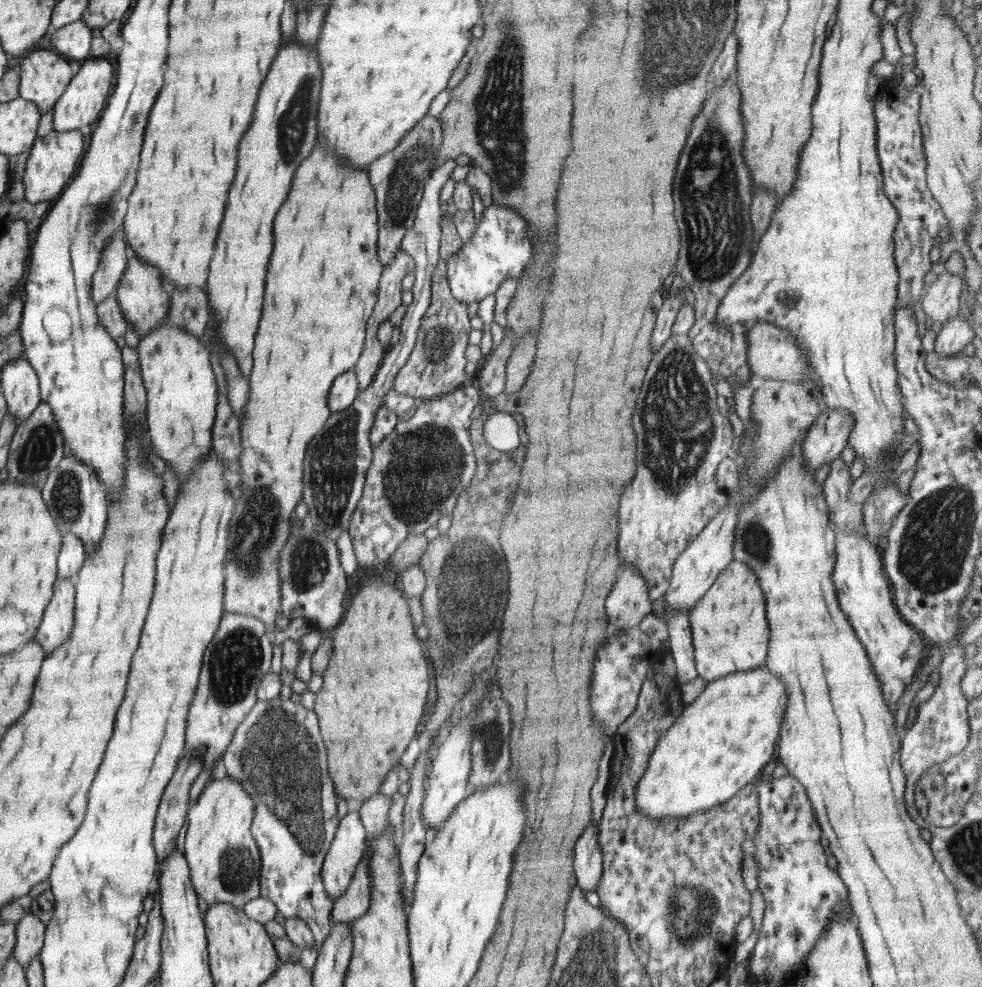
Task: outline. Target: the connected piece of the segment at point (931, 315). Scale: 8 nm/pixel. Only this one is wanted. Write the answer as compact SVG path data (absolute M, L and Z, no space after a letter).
M947 271L938 275L936 281L927 288L921 305L928 317L927 325L932 326L935 332L958 316L961 292L962 279L956 273Z

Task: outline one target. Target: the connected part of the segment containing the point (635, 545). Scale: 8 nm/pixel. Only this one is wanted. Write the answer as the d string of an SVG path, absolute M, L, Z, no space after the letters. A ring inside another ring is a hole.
M687 334L671 335L663 345L663 348L653 355L650 362L650 368L648 368L648 374L646 374L646 380L644 380L644 386L642 386L642 390L640 390L642 396L638 396L638 404L636 404L636 410L634 410L634 430L636 430L636 438L638 438L638 440L636 440L636 476L632 478L632 482L626 486L624 494L620 497L617 552L619 554L618 558L620 558L622 563L628 563L629 565L638 567L641 575L646 579L651 602L660 598L660 596L664 595L667 591L671 583L670 579L675 560L684 552L688 543L694 540L698 534L704 530L704 527L710 522L710 519L724 505L727 505L728 495L726 495L716 483L716 470L718 470L718 464L720 464L724 458L730 456L734 436L730 421L718 411L716 389L715 385L712 384L713 376L714 374L709 369L706 361L695 353Z

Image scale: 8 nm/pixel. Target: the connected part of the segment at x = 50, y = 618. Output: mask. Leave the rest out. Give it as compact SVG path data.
M57 578L54 596L43 614L38 633L38 642L43 646L47 659L55 648L69 641L75 624L75 585L69 578Z

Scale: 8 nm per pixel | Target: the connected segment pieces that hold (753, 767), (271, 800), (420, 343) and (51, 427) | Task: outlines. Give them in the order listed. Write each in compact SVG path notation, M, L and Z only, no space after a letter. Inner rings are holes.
M766 667L756 668L756 670L748 670L746 672L738 672L732 675L718 678L718 680L710 681L706 690L692 702L690 705L683 707L682 714L676 719L672 727L660 737L660 741L656 745L654 752L651 754L646 774L640 779L639 786L636 786L636 807L642 814L648 815L653 819L666 818L682 818L692 814L698 814L708 810L710 807L720 807L731 799L738 791L744 788L749 782L755 781L756 777L763 774L763 768L776 757L776 748L778 738L780 737L780 727L784 721L786 714L786 705L788 705L788 692L784 682L780 677L772 672L768 672Z
M277 697L275 701L256 702L256 706L247 714L239 729L223 754L221 769L238 779L254 800L255 817L251 824L251 833L261 854L260 894L274 902L277 912L288 917L306 921L314 938L312 949L300 949L288 936L269 938L281 962L300 963L312 969L317 961L318 951L331 929L330 912L333 910L333 898L326 892L321 870L327 850L330 848L340 820L336 813L337 797L334 785L327 772L327 750L322 741L318 716L313 710L306 710L300 703L286 701Z
M450 214L442 219L440 226L439 261L432 275L431 303L424 317L420 319L420 329L415 347L393 382L394 390L408 399L436 398L446 393L452 393L468 382L465 371L467 365L465 350L471 331L468 304L454 298L447 279L448 260L462 247L463 243Z
M41 400L30 418L23 420L15 428L7 458L8 478L19 483L42 488L66 452L65 438L56 422L52 407Z

